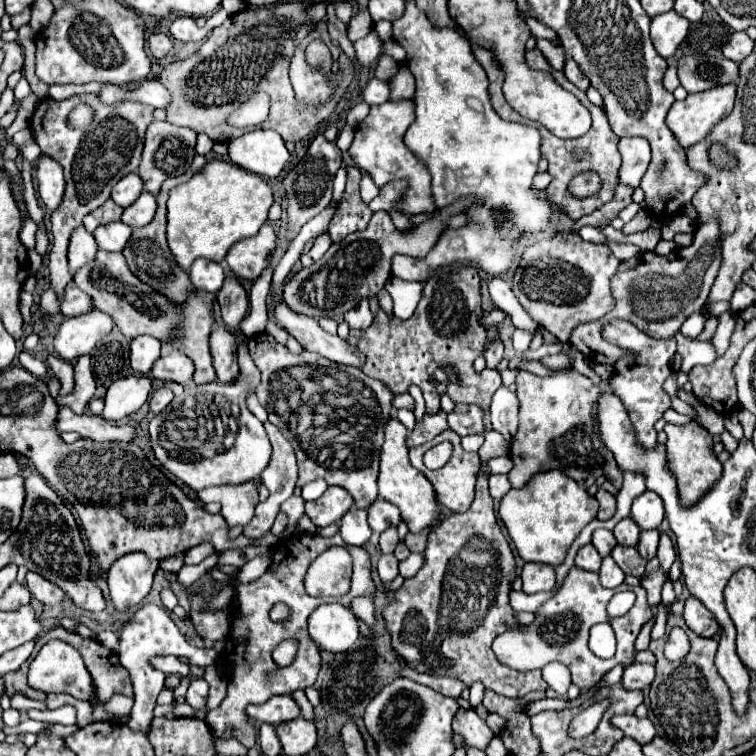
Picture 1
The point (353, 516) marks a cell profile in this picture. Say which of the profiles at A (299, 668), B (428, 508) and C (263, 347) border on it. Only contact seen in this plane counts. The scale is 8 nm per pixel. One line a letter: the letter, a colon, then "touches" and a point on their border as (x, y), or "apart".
A: touches (342, 538)
B: apart
C: touches (360, 508)

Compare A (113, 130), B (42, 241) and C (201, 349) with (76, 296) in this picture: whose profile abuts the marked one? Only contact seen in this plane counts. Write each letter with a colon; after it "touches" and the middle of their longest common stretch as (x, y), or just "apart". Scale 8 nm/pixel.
A: touches (64, 290)
B: apart
C: touches (85, 292)

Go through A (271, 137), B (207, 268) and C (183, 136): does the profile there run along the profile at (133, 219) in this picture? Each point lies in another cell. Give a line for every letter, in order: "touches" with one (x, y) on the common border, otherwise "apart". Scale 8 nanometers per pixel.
A: apart
B: apart
C: touches (149, 192)

